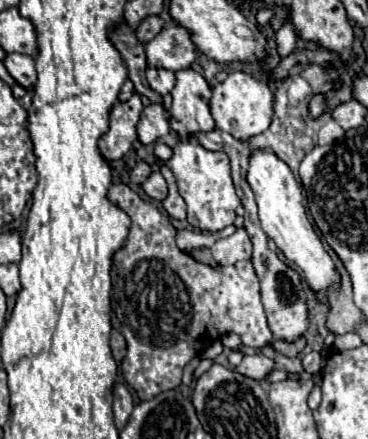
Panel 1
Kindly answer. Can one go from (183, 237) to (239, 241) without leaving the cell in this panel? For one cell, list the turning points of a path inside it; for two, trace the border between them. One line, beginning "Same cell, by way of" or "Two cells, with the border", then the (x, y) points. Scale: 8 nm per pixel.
Two cells, with the border (210, 248), (217, 239), (224, 239), (229, 237), (229, 235), (233, 235), (237, 228)

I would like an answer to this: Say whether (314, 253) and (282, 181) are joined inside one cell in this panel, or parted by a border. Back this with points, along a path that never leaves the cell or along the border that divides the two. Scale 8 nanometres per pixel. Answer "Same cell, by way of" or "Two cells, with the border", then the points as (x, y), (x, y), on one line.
Same cell, by way of (285, 211)

